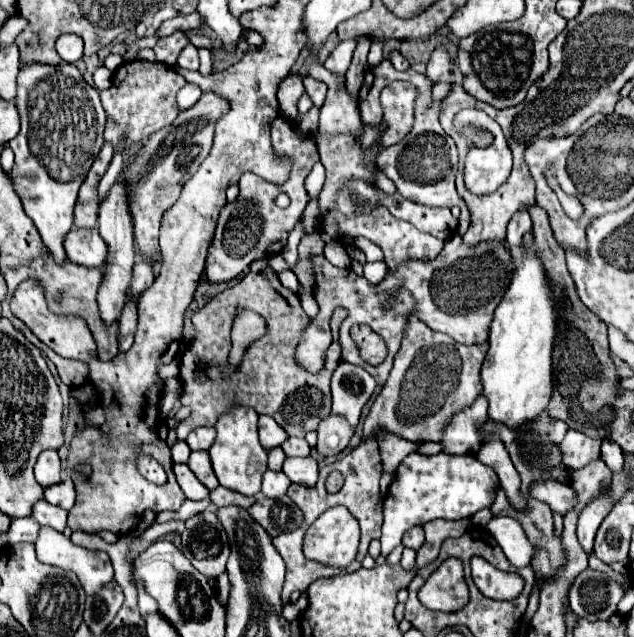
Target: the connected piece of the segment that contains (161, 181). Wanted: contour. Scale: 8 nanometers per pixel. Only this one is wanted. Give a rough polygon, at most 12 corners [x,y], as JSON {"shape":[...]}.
{"shape":[[202,94],[148,136],[122,178],[142,258],[208,156],[226,100]]}

